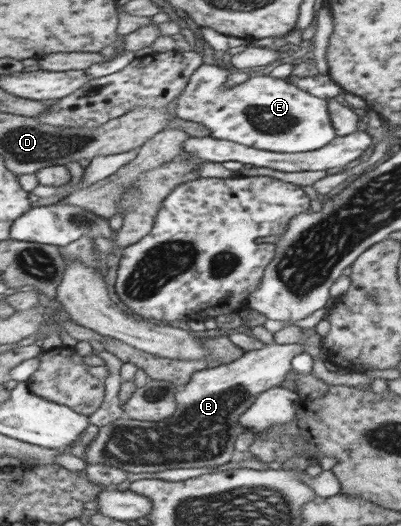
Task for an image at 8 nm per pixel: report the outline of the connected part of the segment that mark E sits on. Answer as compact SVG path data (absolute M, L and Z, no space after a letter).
M202 62L189 75L187 84L175 100L175 117L205 126L211 132L211 138L269 152L317 150L336 137L335 126L327 118L327 99L313 96L287 79L269 75L251 77L229 87L228 73L218 65Z

